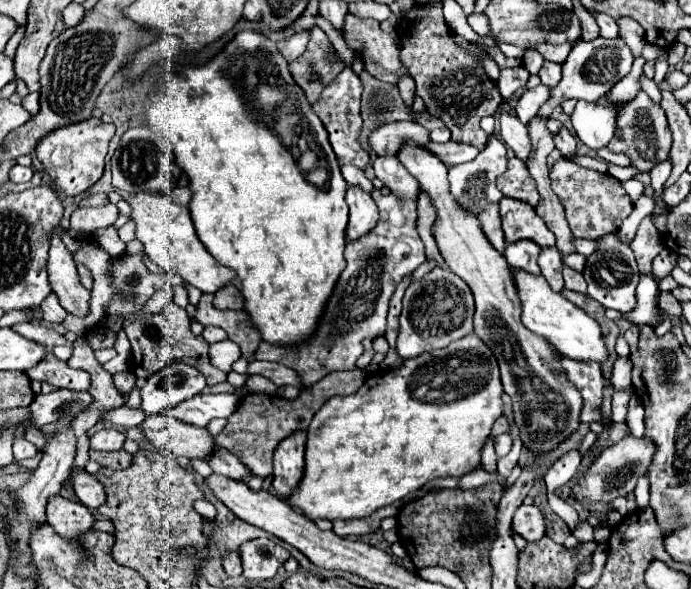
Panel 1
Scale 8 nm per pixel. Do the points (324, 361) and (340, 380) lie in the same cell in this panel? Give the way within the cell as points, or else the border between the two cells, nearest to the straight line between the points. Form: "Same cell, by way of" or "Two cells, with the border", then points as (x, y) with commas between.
Two cells, with the border (302, 388), (312, 387), (323, 377), (329, 375), (329, 373), (356, 368)

